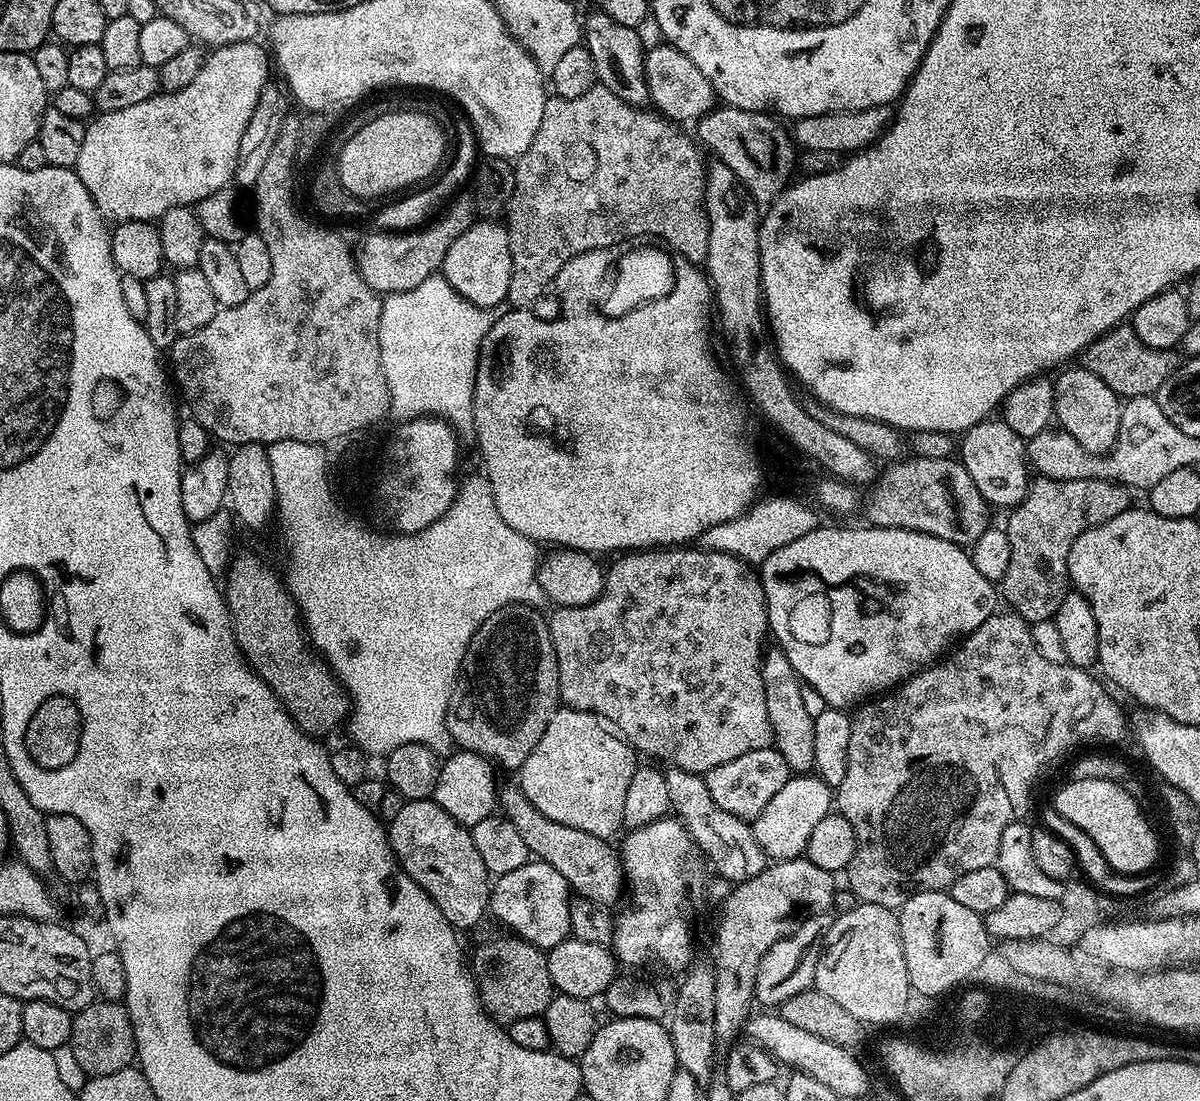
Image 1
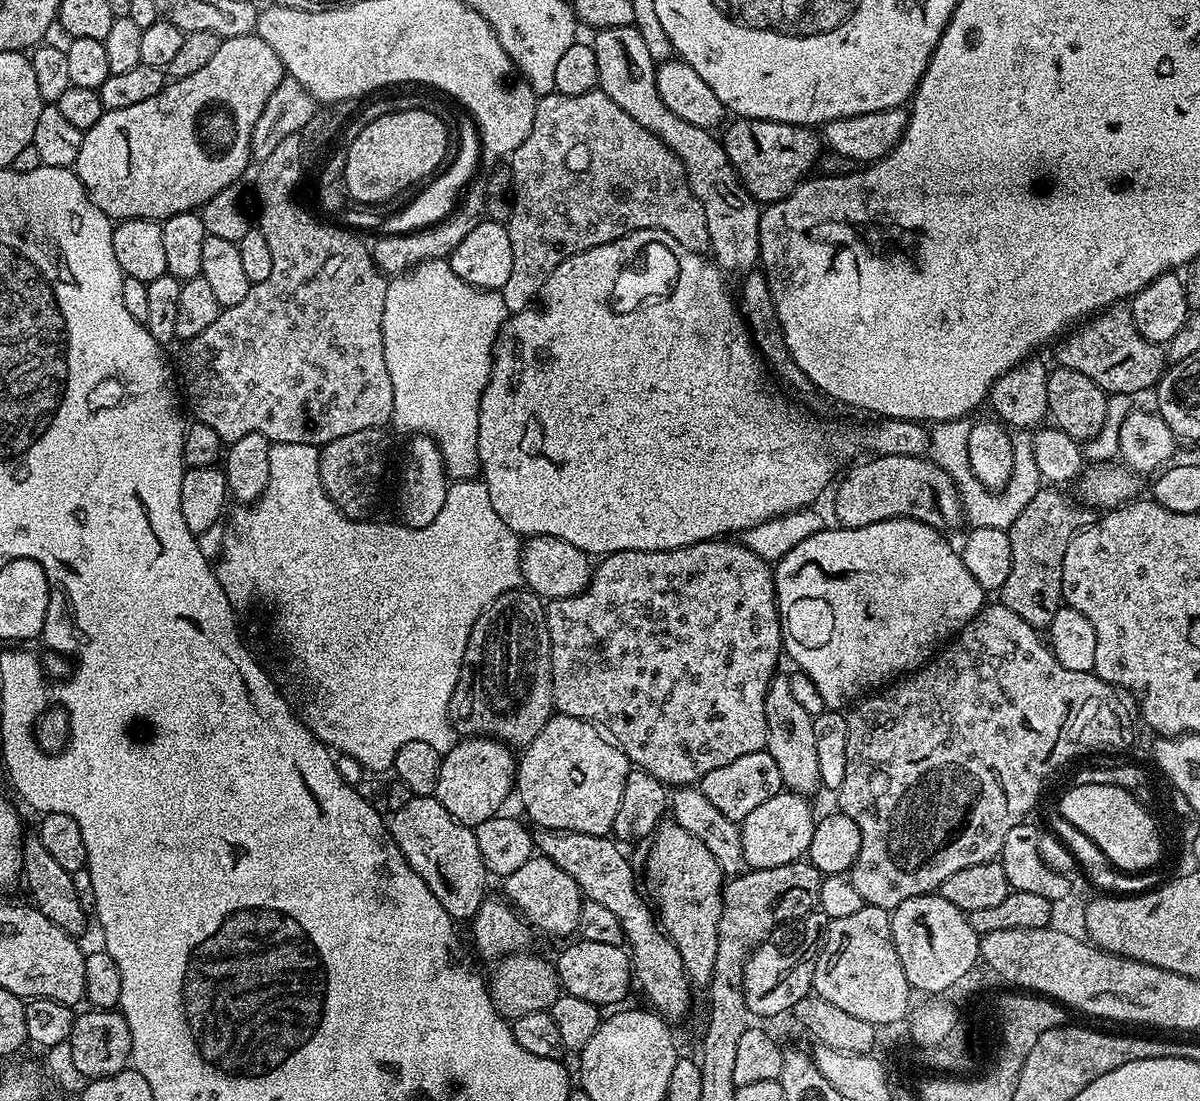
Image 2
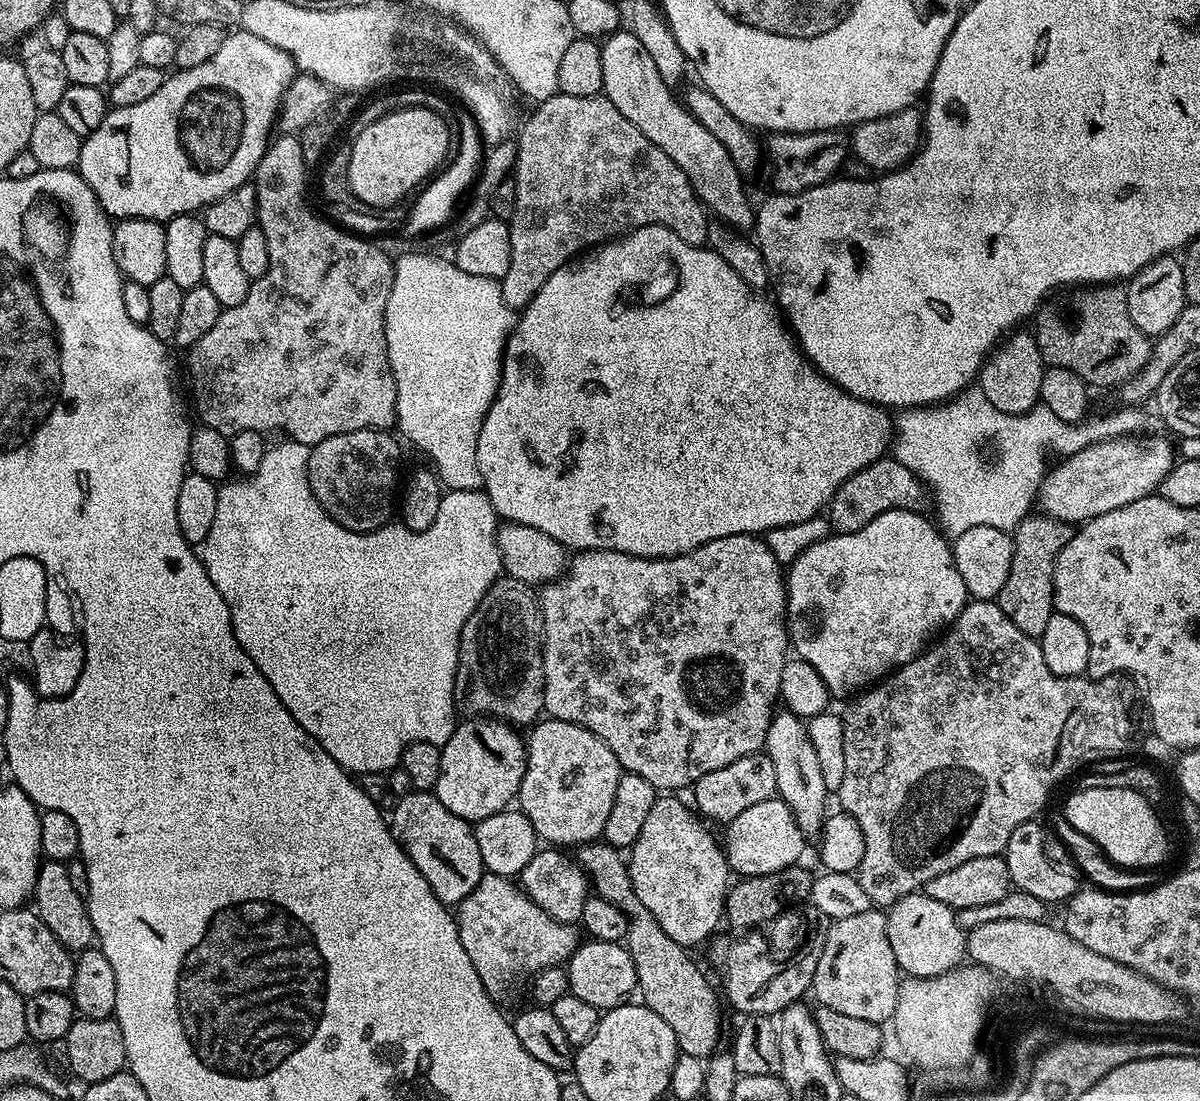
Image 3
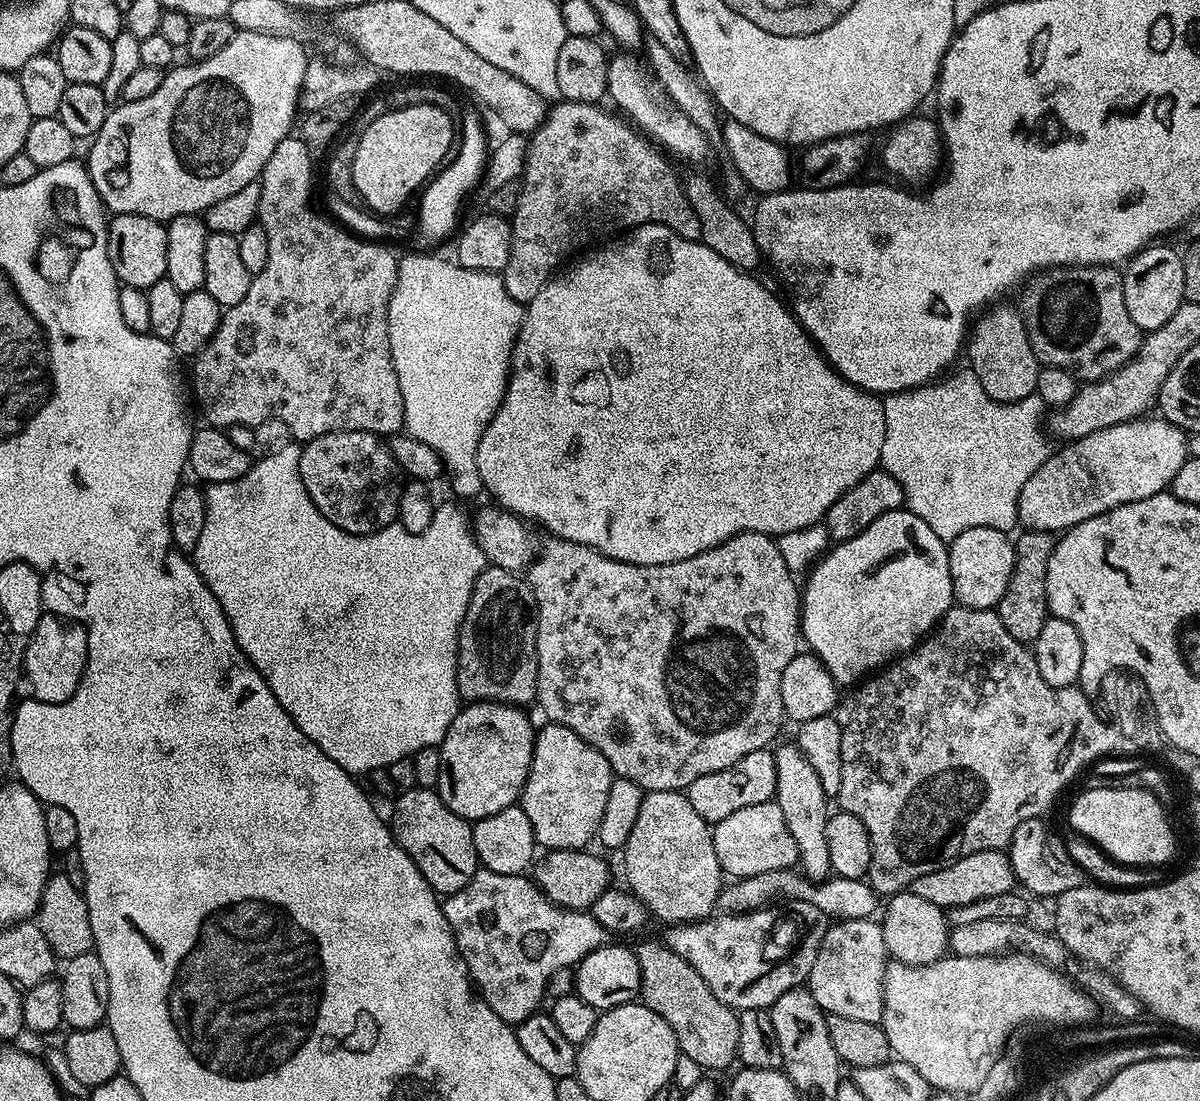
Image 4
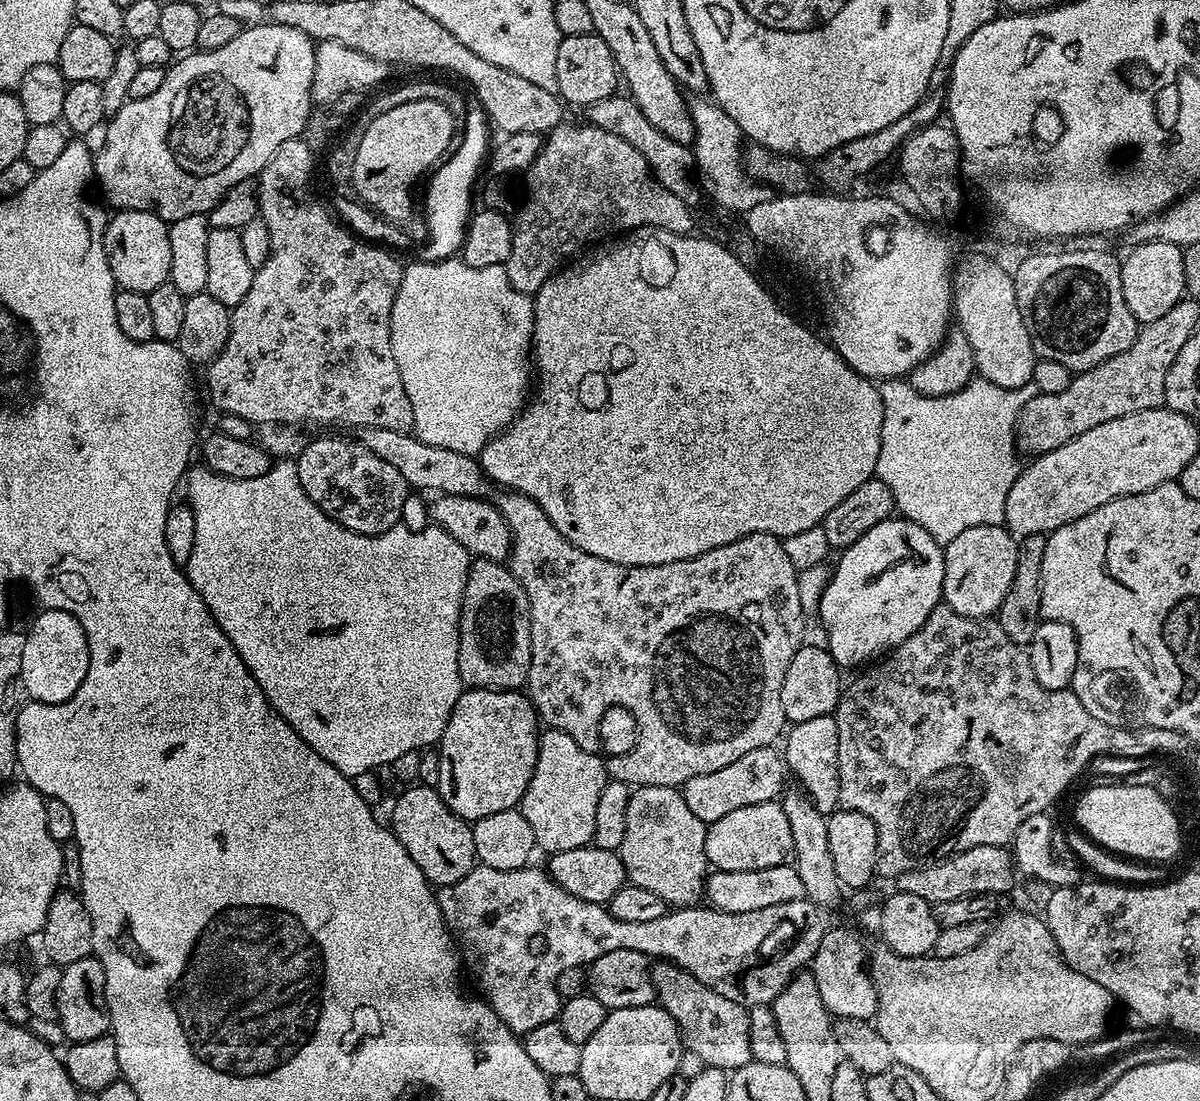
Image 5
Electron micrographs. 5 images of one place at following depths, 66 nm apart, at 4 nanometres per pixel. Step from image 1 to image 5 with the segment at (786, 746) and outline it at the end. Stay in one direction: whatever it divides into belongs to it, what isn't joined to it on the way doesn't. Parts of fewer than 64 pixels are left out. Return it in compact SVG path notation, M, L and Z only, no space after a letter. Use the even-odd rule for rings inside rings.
M789 787L782 796L786 822L790 822L791 863L798 870L798 878L802 878L805 897L817 906L832 904L839 898L840 892L842 893L842 885L838 878L838 870L834 870L834 857L830 855L828 816L816 809L816 804L807 791L799 787L791 788Z

